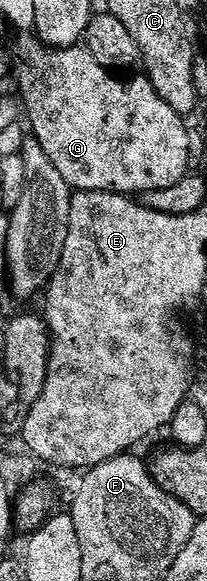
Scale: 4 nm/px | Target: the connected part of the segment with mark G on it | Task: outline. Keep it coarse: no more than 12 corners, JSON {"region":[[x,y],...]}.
{"region":[[22,35],[33,136],[71,190],[187,176],[191,130],[142,75]]}

